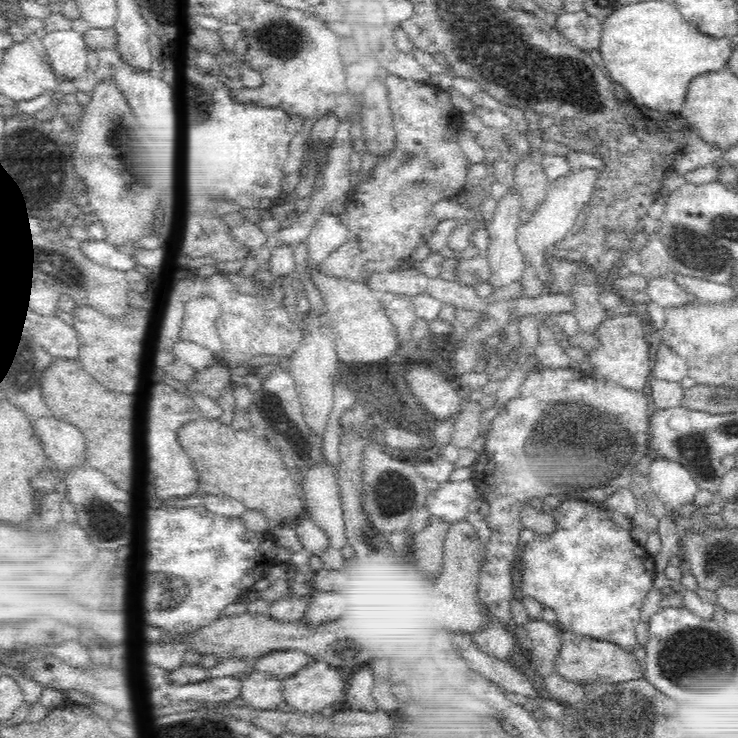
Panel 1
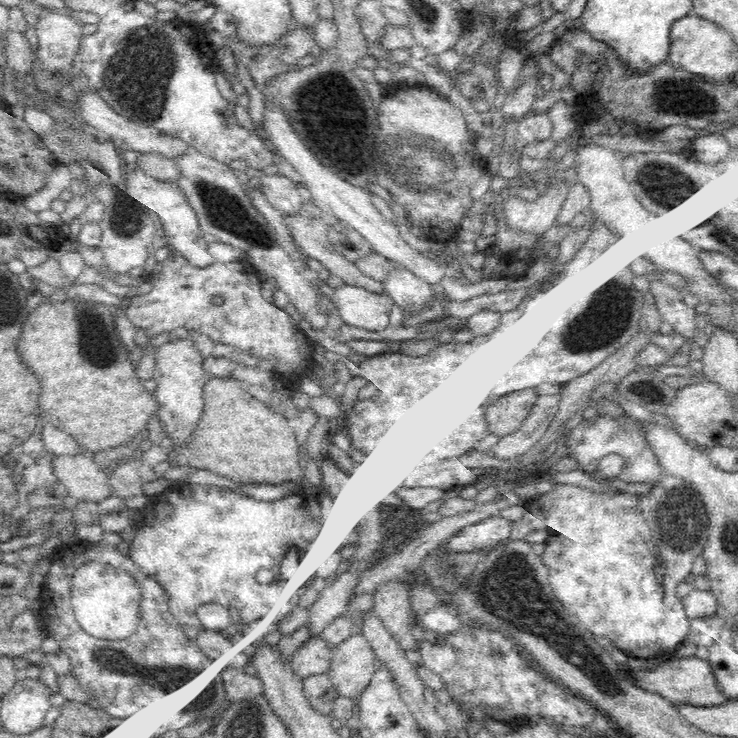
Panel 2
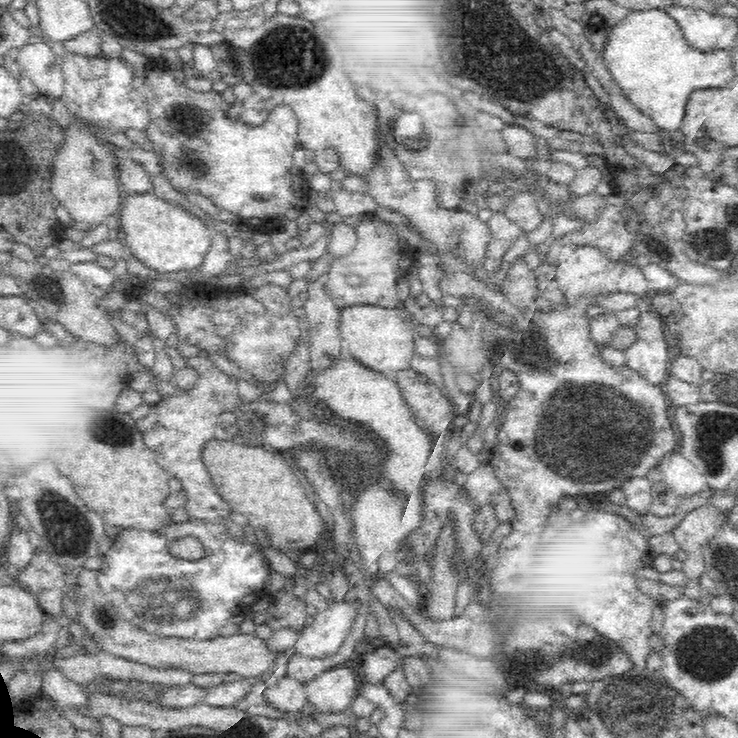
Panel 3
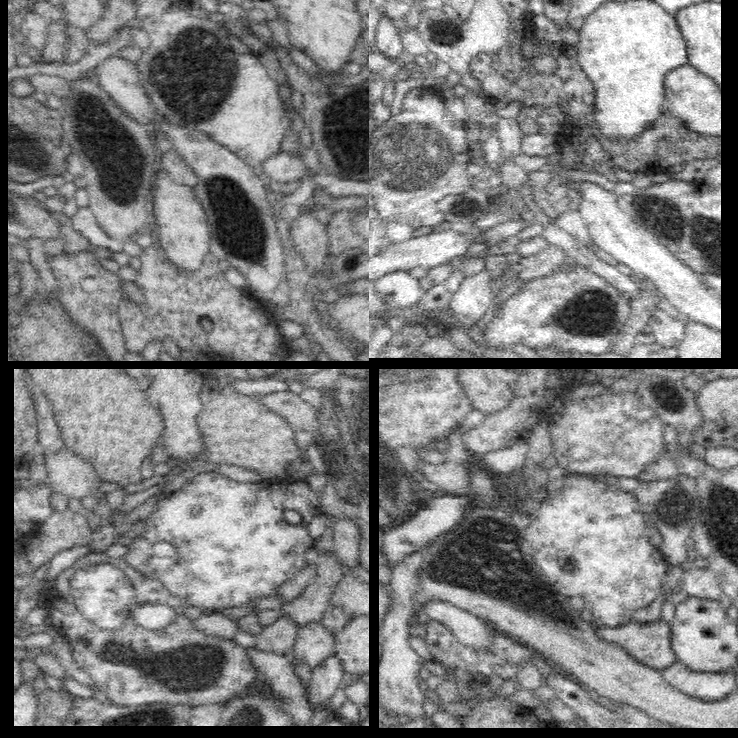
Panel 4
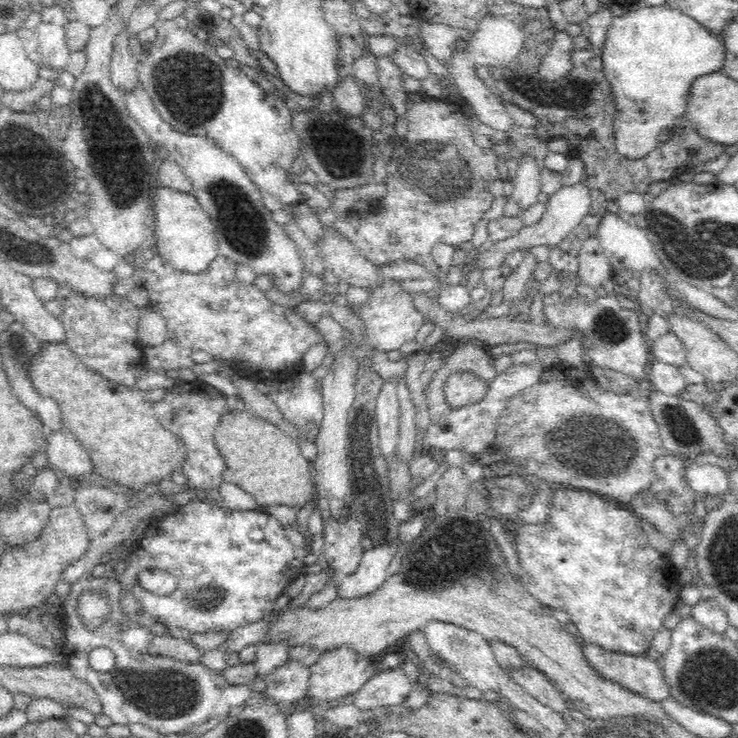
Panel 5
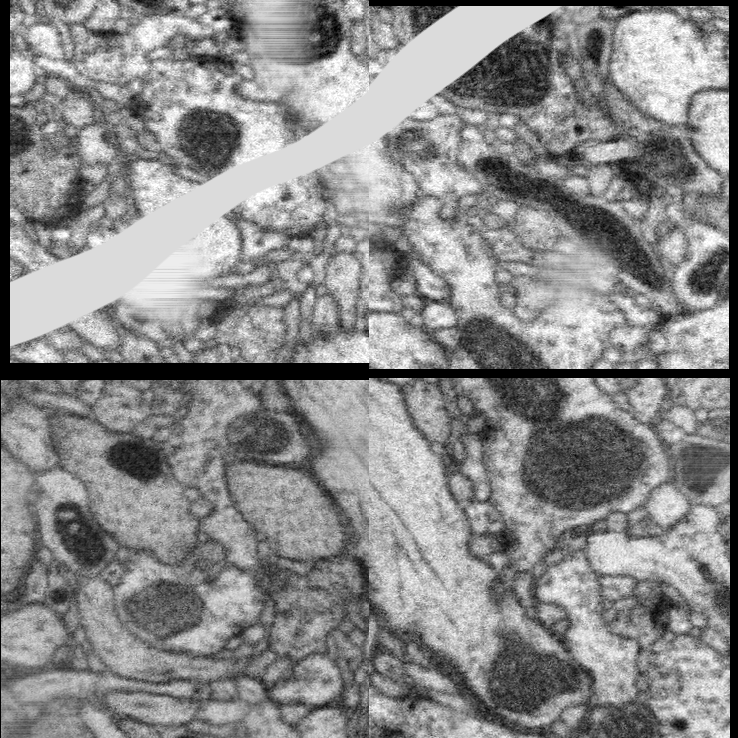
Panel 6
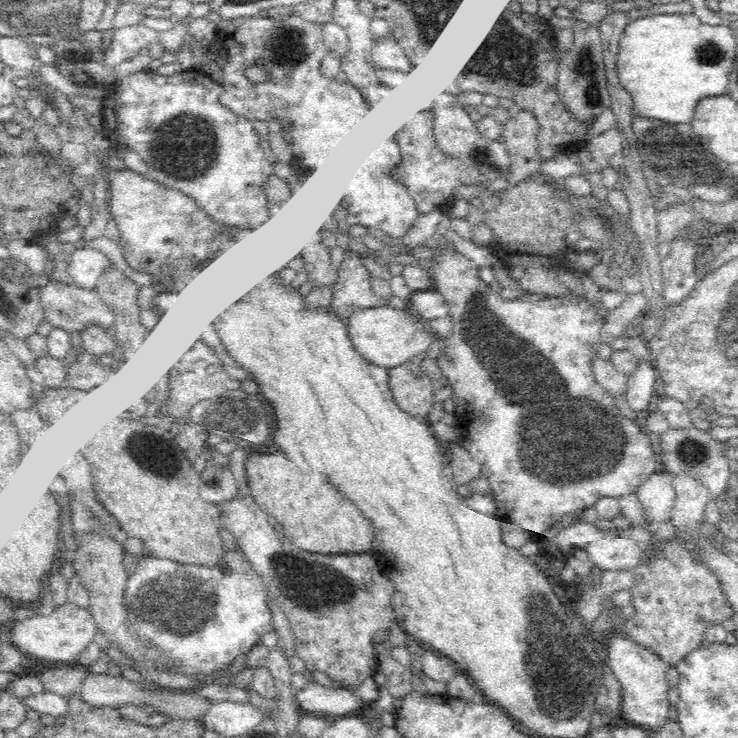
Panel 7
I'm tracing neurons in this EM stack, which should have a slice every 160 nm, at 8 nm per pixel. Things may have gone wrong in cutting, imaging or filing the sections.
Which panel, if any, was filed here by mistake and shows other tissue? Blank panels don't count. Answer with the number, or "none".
none

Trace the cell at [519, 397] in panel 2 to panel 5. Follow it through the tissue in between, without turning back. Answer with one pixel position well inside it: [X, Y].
[462, 391]

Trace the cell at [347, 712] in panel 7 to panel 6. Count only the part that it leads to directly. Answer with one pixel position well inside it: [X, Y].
[317, 681]

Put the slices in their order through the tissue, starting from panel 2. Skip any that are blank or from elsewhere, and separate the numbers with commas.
2, 4, 5, 1, 3, 6, 7

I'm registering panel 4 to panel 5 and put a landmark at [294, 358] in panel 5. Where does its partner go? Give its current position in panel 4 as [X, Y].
[271, 350]

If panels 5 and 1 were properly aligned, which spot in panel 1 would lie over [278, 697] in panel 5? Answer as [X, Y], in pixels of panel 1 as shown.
[254, 691]

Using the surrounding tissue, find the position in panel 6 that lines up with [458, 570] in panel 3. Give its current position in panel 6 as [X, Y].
[448, 600]

